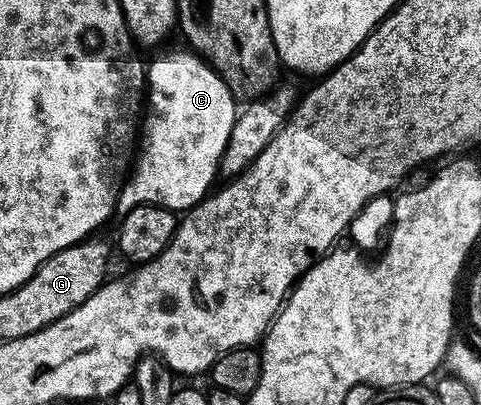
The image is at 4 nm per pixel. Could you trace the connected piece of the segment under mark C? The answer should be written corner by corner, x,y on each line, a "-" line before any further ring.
192,50
184,51
165,52
153,61
148,61
147,107
139,132
139,151
131,175
122,183
121,194
117,198
117,208
122,213
140,204
154,204
170,208
178,214
184,213
210,195
214,187
213,179
218,179
217,167
223,158
223,146
227,146
227,138
231,138
231,126
237,117
239,104
208,60

